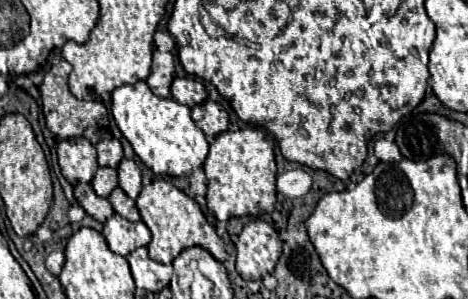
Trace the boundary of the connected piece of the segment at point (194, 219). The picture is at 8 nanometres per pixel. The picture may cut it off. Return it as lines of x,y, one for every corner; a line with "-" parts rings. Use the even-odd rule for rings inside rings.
153,180
149,186
143,186
143,190
137,196
137,208
141,212
141,220
147,224
147,228
153,234
153,240
149,242
149,256
161,264
171,264
181,250
189,246
201,246
209,250
219,262
225,262
227,252
217,236
215,228
207,222
203,216
199,204
183,194
179,188
175,188
171,182
165,180

